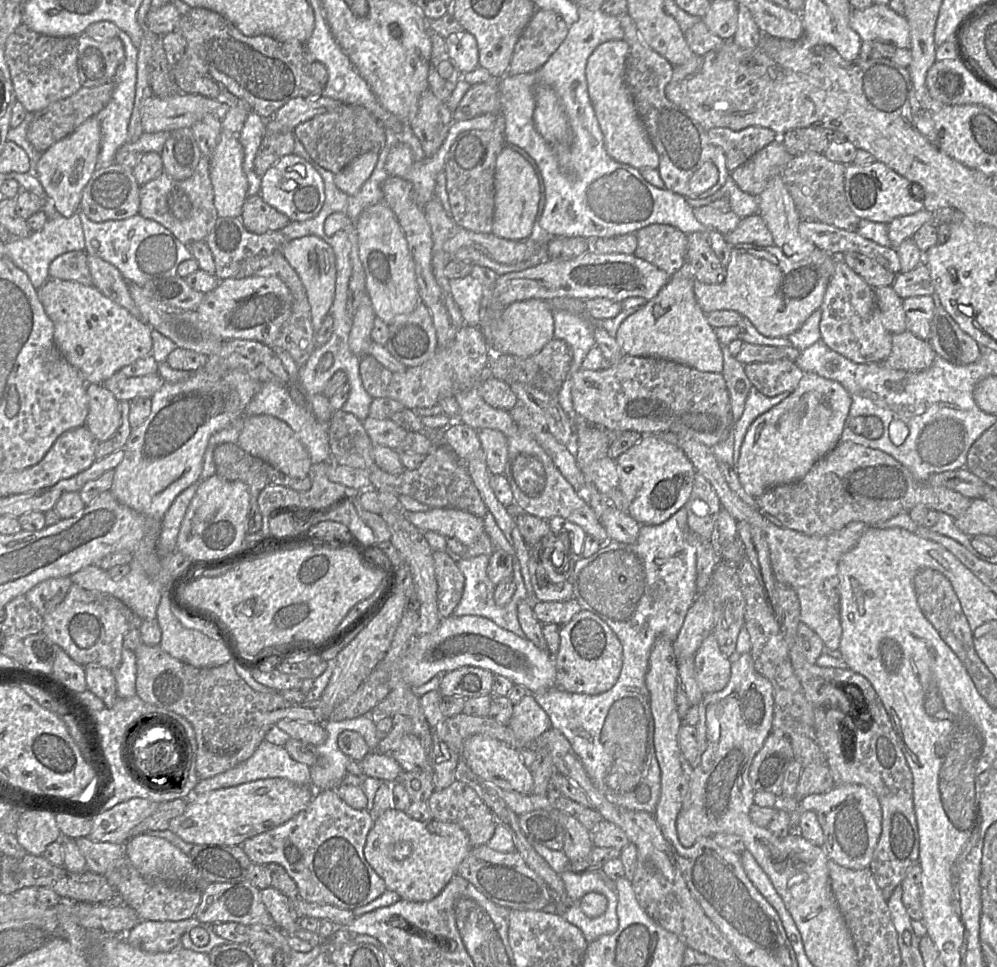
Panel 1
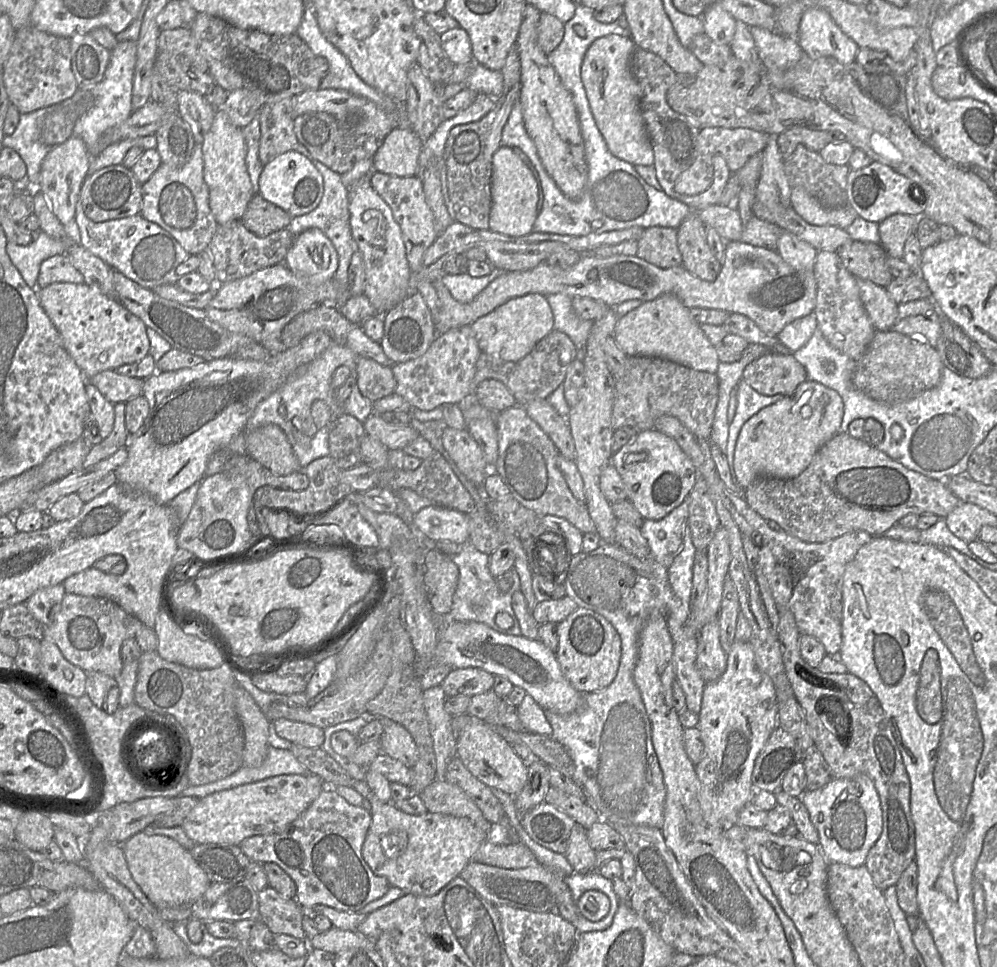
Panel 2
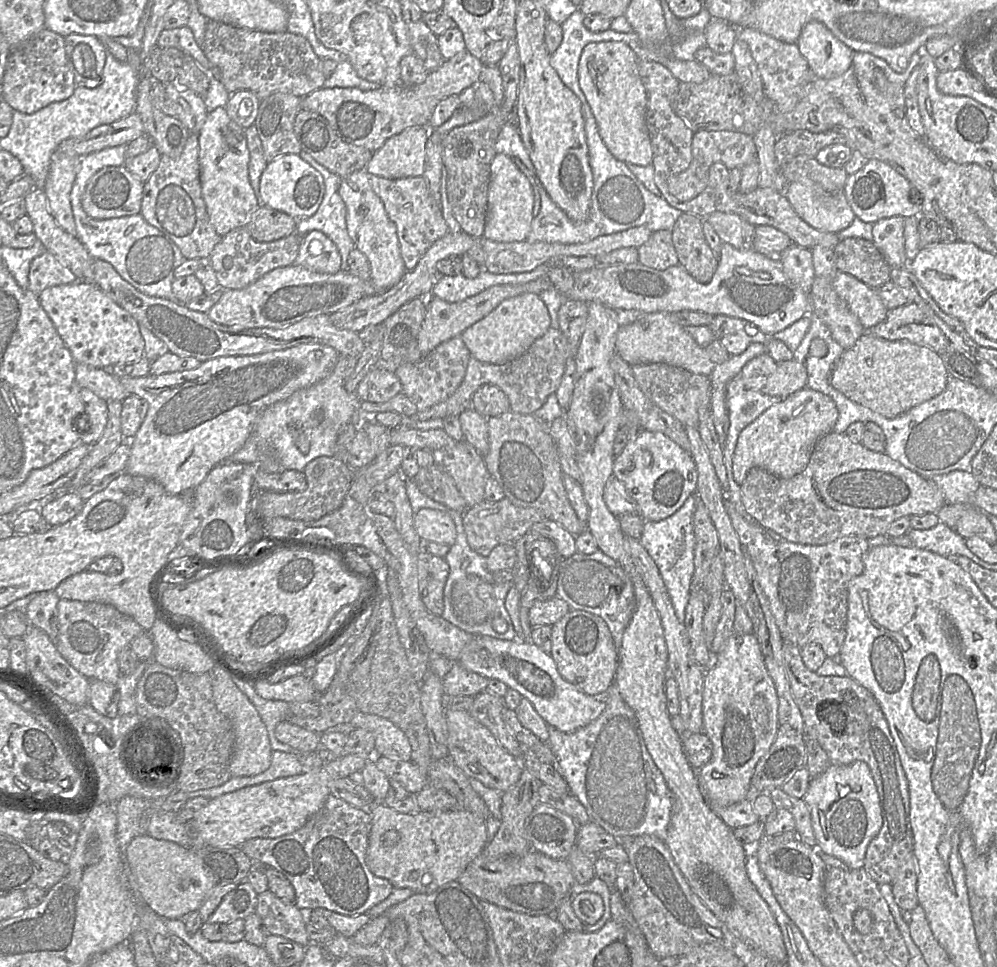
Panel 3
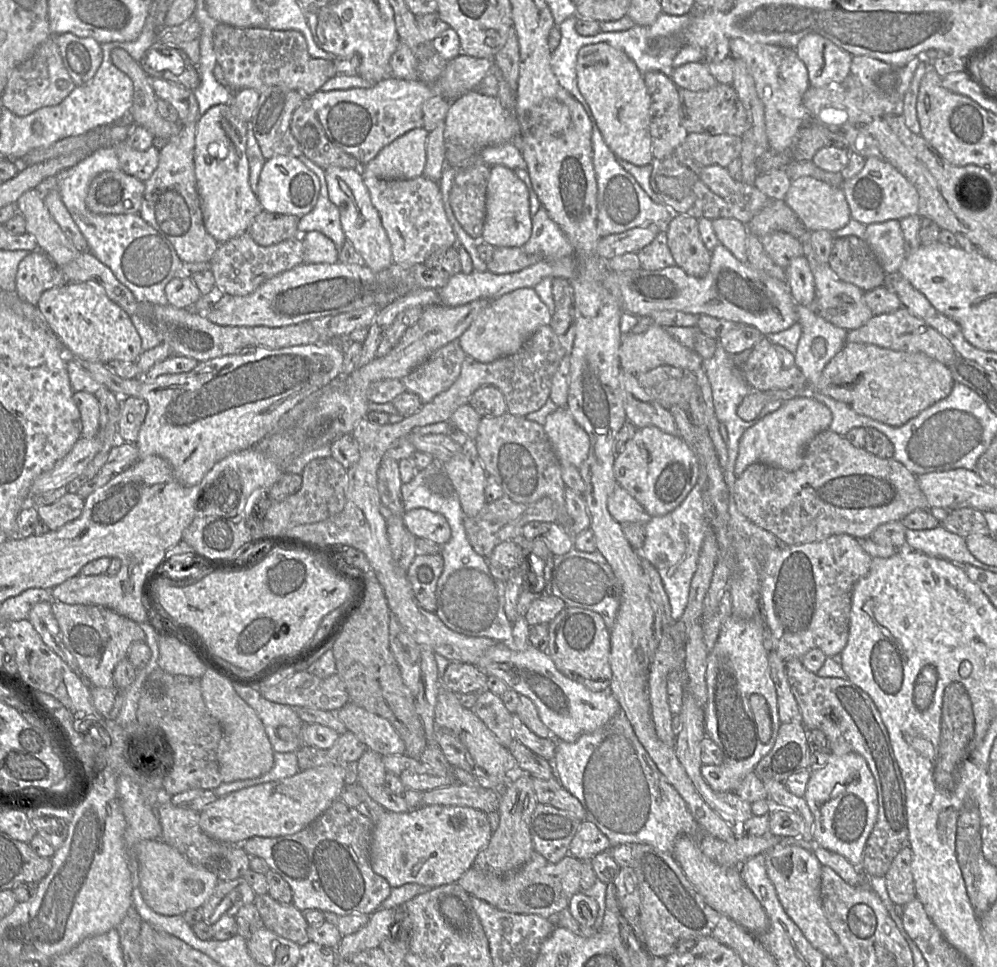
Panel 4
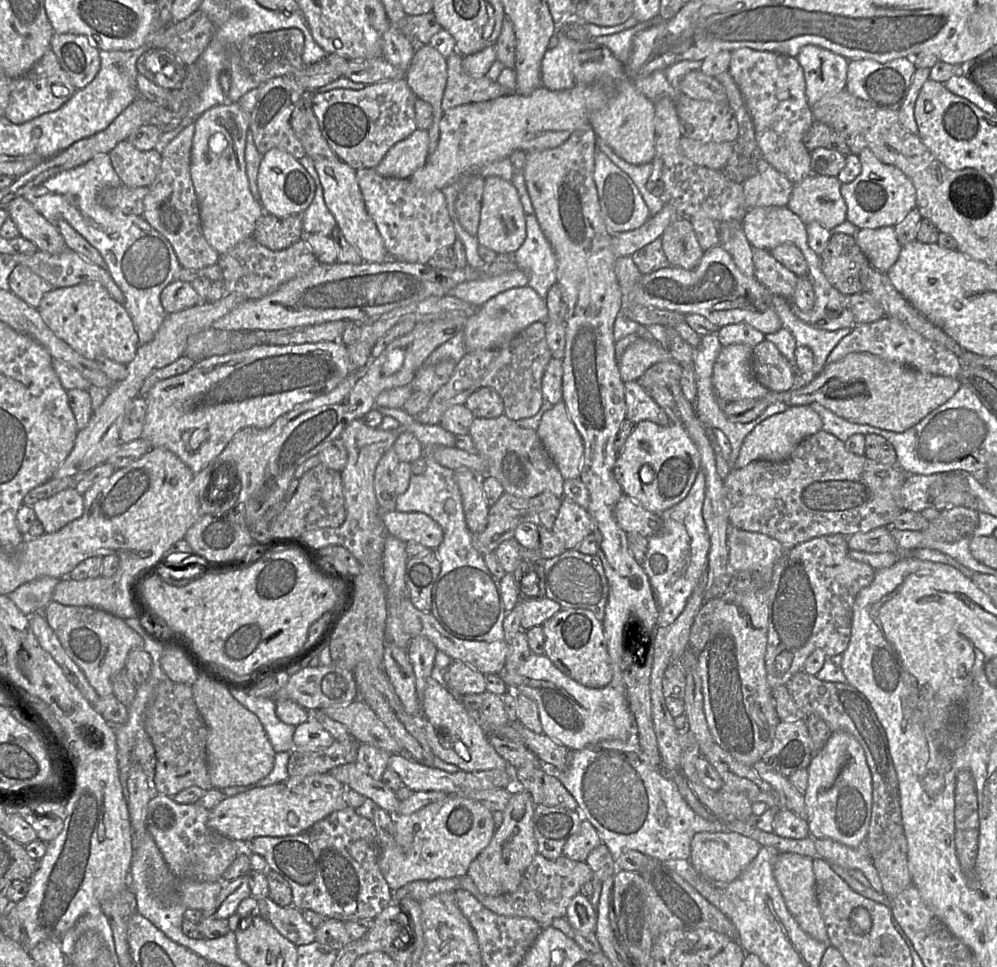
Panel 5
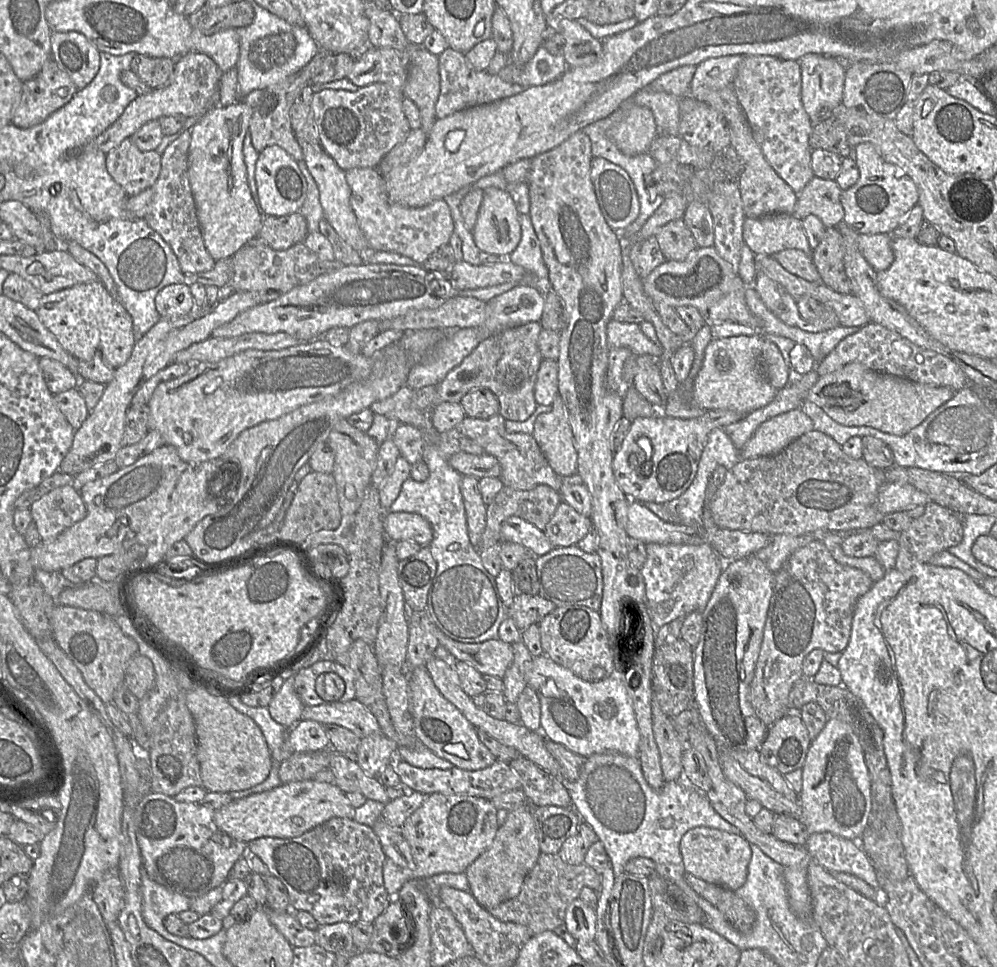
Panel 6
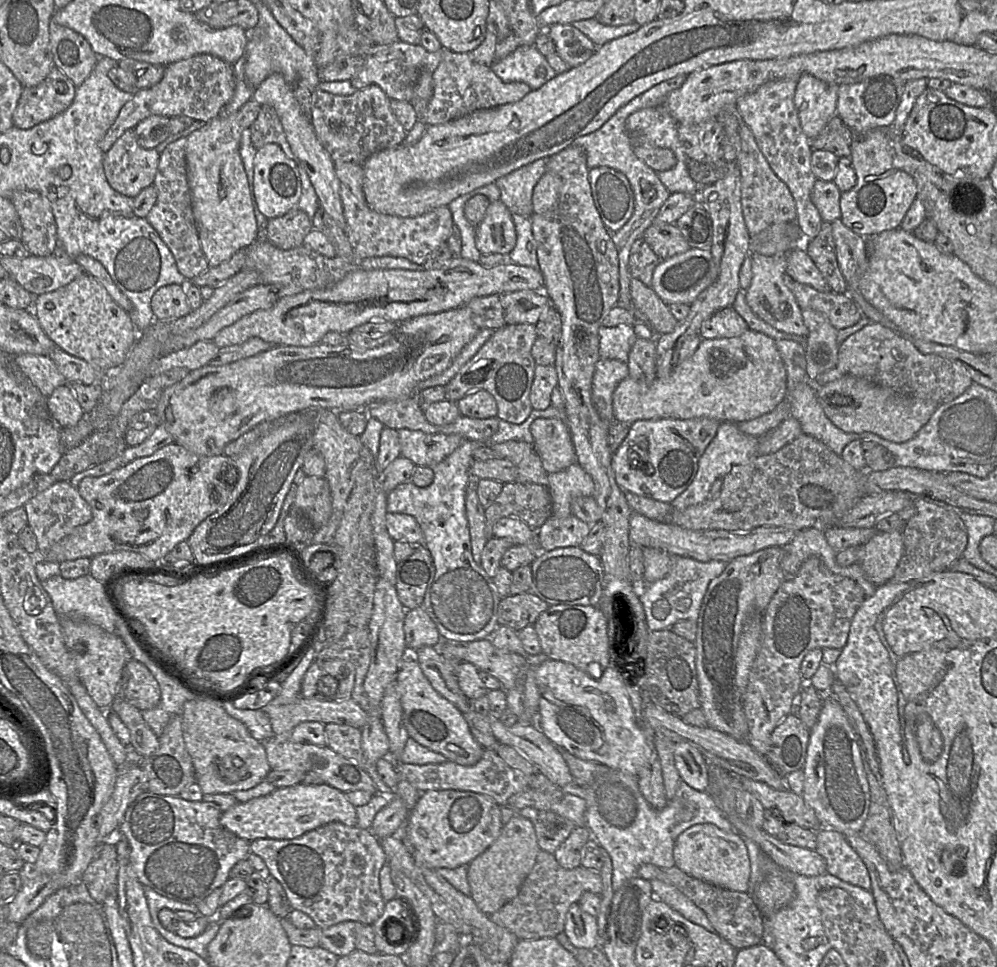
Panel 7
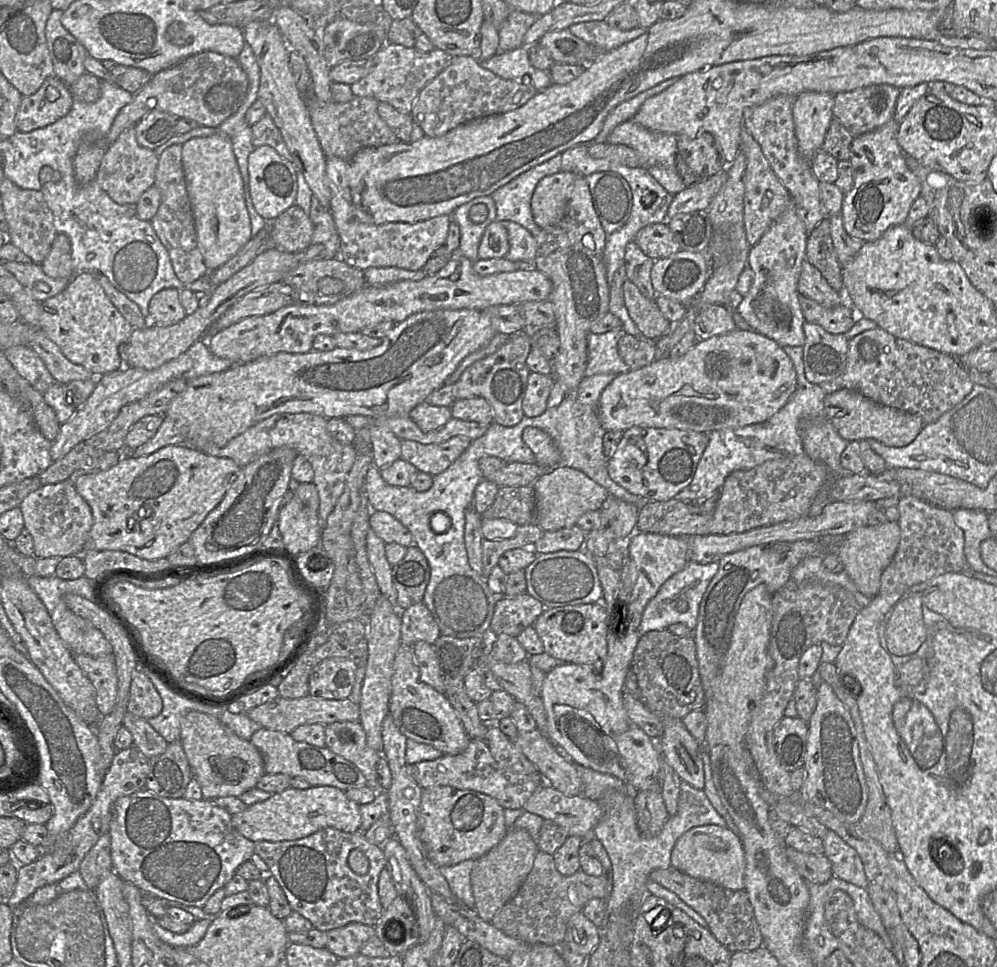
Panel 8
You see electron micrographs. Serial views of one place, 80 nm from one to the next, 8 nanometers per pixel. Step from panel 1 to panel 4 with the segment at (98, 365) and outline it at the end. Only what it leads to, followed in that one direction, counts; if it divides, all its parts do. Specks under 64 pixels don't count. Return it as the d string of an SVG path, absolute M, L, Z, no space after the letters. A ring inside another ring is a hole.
M67 283L45 291L38 308L67 353L67 360L79 358L107 364L111 361L136 362L143 352L141 337L131 317L97 284Z

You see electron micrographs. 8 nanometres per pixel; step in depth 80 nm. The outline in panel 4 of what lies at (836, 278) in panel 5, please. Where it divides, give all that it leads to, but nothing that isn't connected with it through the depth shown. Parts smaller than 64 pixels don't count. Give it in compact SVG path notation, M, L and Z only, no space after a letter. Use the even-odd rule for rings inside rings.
M856 236L834 238L828 265L840 280L864 292L885 285L887 274L876 255Z

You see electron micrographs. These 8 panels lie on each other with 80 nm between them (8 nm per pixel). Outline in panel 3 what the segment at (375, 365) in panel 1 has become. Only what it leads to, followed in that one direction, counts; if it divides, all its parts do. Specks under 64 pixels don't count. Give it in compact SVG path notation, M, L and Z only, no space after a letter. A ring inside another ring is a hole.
M375 366L360 381L356 396L360 402L384 403L401 390L401 382L393 371Z

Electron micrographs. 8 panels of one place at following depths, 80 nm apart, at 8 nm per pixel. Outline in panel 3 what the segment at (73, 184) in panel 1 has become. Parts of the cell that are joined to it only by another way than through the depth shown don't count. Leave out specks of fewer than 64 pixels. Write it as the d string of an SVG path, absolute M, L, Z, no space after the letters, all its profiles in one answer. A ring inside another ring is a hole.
M55 150L44 185L48 208L58 225L76 237L77 229L73 218L70 193L79 170L80 157Z

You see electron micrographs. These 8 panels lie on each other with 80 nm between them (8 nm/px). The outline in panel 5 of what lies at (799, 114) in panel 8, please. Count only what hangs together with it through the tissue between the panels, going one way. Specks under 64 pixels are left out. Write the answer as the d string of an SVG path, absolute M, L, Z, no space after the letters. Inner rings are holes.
M808 44L801 48L796 59L803 68L810 107L822 97L833 96L845 89L848 66L845 57Z

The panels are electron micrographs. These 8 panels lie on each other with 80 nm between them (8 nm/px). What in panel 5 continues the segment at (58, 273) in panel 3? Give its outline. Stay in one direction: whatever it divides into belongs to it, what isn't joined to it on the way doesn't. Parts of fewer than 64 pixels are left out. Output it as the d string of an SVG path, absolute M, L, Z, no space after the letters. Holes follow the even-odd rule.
M16 265L9 276L10 291L38 309L45 294L53 290L52 285L24 265Z

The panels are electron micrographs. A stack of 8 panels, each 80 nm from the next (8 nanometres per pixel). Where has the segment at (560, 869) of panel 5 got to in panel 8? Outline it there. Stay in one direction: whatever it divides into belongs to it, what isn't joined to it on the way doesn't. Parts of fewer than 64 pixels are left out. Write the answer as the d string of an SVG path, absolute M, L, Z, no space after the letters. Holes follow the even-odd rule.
M538 850L533 867L518 892L494 915L490 923L522 942L559 946L565 940L570 918L582 912L589 900L605 897L606 885L602 876L588 875L581 869L564 876L556 869L553 855Z

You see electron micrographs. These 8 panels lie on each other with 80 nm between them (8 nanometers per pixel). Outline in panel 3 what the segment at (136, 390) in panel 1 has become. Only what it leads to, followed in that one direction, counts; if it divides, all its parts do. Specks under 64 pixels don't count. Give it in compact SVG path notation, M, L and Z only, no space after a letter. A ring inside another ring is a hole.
M76 363L75 374L76 381L81 388L91 390L105 401L123 401L129 395L120 379L109 369Z

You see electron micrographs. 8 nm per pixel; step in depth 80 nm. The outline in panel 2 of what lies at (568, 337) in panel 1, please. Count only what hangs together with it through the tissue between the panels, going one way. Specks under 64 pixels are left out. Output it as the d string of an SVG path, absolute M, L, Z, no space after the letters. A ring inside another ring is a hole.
M562 294L546 296L554 318L554 329L566 334L576 348L576 358L584 350L593 327L593 320L583 320L577 316L572 306L572 298Z

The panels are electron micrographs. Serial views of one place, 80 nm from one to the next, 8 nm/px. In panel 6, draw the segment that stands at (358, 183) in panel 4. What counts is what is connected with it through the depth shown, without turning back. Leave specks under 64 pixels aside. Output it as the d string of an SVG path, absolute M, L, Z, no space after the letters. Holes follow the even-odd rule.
M298 141L303 159L313 176L320 195L320 203L324 217L333 226L339 236L346 241L352 248L363 255L370 252L368 241L359 227L355 213L350 205L350 188L346 182L345 171L325 152L320 144L313 144L307 141Z

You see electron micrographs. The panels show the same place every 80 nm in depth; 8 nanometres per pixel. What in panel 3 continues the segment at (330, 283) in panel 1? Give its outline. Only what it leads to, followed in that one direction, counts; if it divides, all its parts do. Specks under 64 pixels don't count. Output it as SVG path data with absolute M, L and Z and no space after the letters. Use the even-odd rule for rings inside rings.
M312 230L302 237L295 265L308 270L332 274L341 270L340 253L323 232Z

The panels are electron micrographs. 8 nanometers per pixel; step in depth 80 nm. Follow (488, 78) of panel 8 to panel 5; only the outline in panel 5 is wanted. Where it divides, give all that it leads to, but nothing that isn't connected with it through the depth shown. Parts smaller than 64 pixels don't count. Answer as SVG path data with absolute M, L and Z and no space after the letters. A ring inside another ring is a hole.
M458 52L446 58L447 82L441 101L441 109L446 112L456 106L485 102L507 95L506 89L486 76L474 78L462 67L463 56Z

